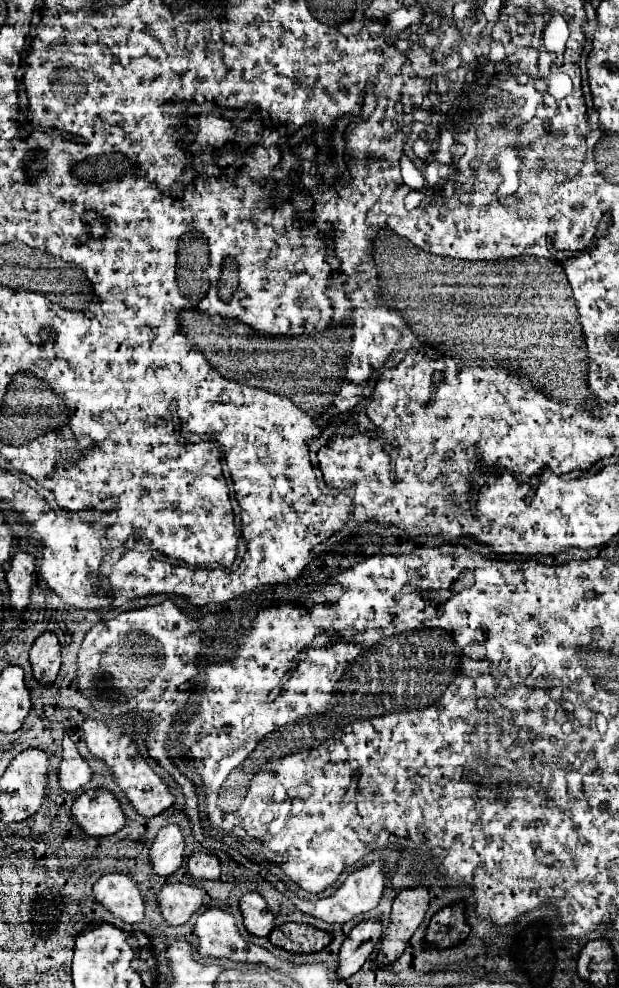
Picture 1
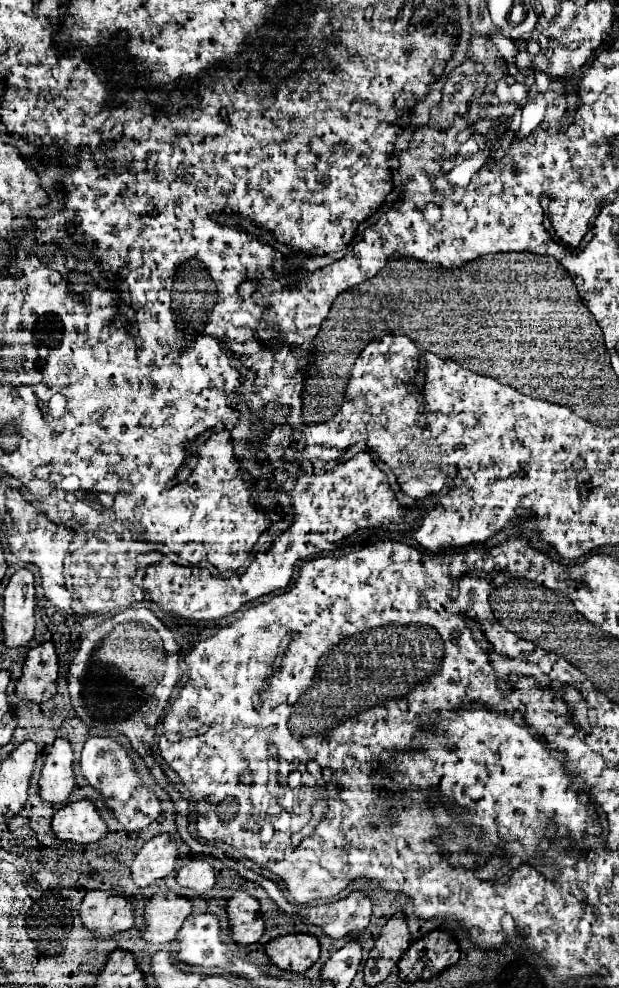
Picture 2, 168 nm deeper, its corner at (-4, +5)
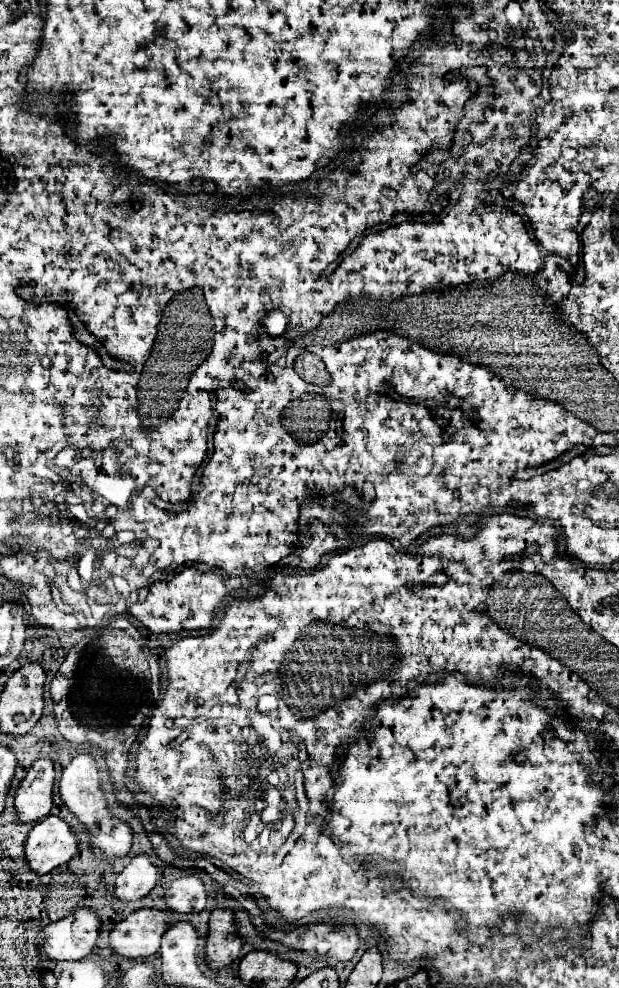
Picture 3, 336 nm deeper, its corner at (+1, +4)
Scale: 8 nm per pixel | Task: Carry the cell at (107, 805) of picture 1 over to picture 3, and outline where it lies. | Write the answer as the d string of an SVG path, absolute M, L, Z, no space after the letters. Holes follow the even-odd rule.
M53 814L37 822L25 842L25 856L29 868L39 874L63 866L77 852L79 852L77 832L63 818Z

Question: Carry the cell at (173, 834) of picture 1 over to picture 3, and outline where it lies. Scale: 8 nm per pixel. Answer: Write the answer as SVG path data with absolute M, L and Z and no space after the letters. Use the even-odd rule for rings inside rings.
M137 854L119 872L115 882L115 894L127 902L139 900L151 892L151 888L157 884L157 878L159 878L159 870L151 862L151 856Z

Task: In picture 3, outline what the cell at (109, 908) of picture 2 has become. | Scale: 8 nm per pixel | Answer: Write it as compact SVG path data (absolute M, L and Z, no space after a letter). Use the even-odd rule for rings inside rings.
M89 906L77 908L39 932L37 942L45 960L81 960L95 946L101 934L101 918Z

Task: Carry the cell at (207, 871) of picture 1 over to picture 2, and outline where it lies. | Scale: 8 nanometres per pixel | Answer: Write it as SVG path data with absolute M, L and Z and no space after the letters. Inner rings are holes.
M190 859L178 871L176 881L178 881L178 885L192 889L196 893L196 897L208 899L214 883L216 883L216 873L214 873L214 869L212 869L212 865L208 861L204 861L204 859Z

